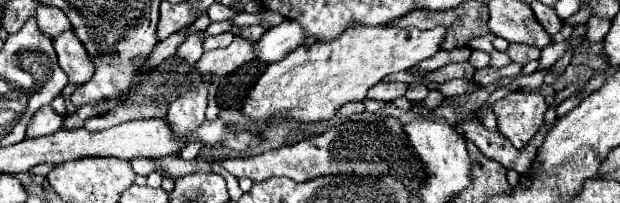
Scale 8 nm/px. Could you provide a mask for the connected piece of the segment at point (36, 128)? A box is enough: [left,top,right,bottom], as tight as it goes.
[27,107,63,139]

